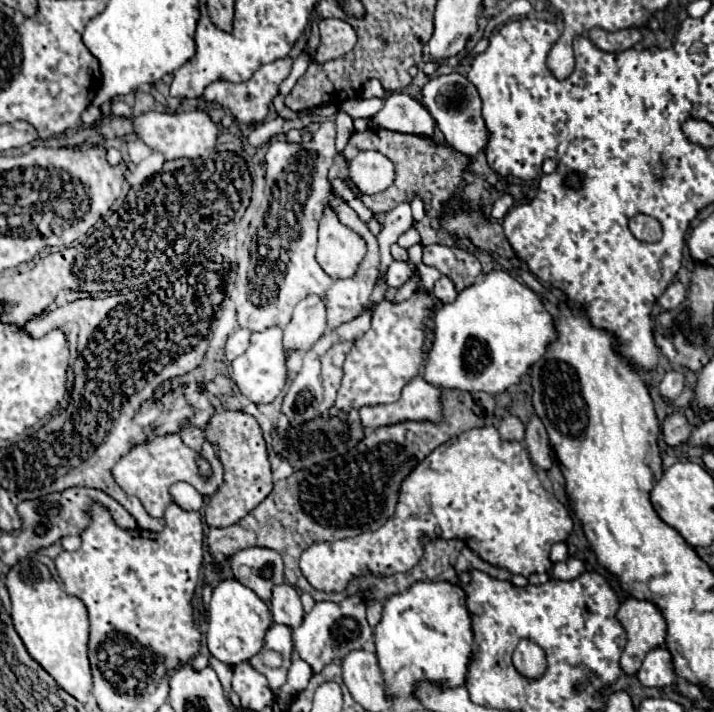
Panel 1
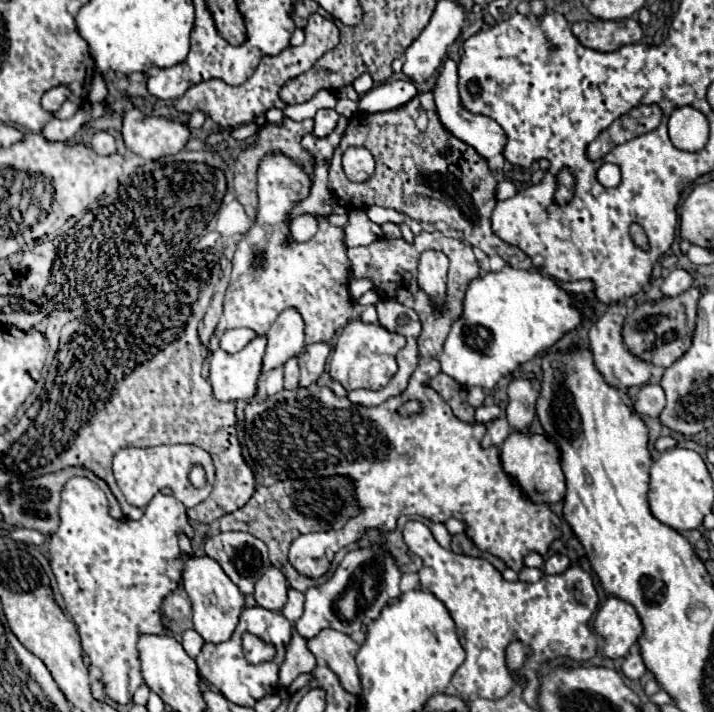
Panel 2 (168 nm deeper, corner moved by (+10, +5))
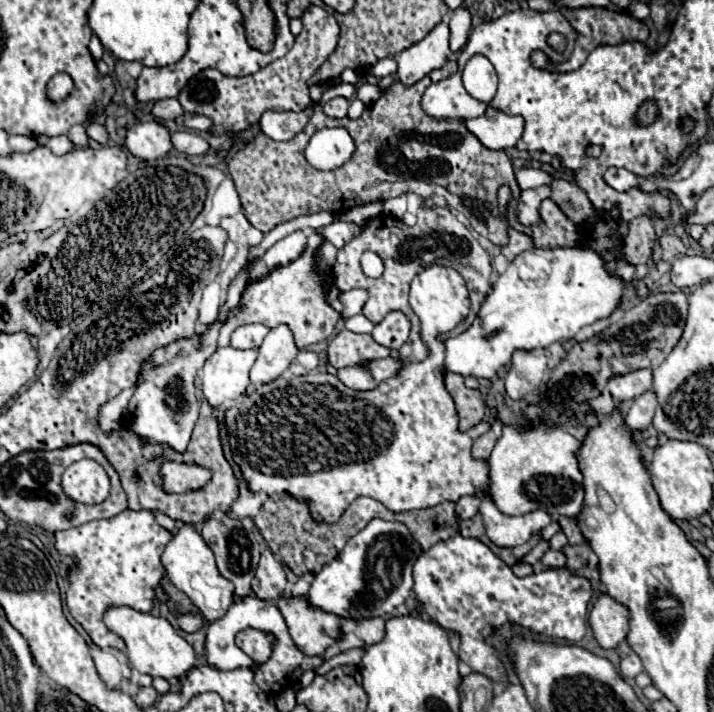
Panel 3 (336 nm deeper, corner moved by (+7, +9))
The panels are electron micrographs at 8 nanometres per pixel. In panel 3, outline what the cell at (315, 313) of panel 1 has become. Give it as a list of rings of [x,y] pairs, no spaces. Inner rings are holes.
[[[286,326],[272,328],[258,348],[258,358],[250,370],[252,384],[268,384],[276,380],[296,358],[298,348],[294,344],[292,332]]]

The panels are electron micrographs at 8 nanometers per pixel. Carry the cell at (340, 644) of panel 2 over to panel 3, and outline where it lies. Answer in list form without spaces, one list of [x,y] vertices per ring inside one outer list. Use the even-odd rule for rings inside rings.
[[[280,596],[278,598],[278,610],[282,612],[286,626],[290,630],[290,636],[294,640],[294,644],[310,656],[320,656],[326,652],[326,648],[330,644],[334,644],[336,640],[340,640],[340,620],[338,616],[332,616],[330,612],[320,612],[320,608],[312,608],[312,604],[308,604],[308,596]]]

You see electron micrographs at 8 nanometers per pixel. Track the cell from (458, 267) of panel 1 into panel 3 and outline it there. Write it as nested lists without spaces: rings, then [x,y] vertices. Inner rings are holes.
[[[422,204],[418,208],[418,222],[414,226],[406,226],[404,222],[400,222],[394,216],[382,214],[378,218],[370,220],[354,240],[350,240],[344,248],[338,250],[338,258],[334,264],[334,282],[342,292],[352,290],[352,288],[368,290],[368,300],[362,308],[362,314],[372,324],[382,322],[384,316],[392,310],[400,310],[408,316],[412,330],[410,330],[410,338],[400,348],[402,362],[422,362],[428,356],[428,348],[424,346],[424,342],[420,338],[420,320],[416,318],[416,314],[408,306],[408,292],[410,292],[412,278],[416,274],[420,274],[428,264],[434,264],[434,262],[440,266],[454,268],[466,280],[466,286],[470,292],[470,300],[472,300],[470,316],[467,316],[466,320],[445,335],[453,337],[464,332],[472,324],[472,320],[476,318],[476,312],[480,310],[480,304],[484,302],[484,296],[490,290],[492,262],[490,262],[488,252],[480,246],[476,234],[468,226],[464,226],[446,206],[430,208],[430,206]],[[364,250],[378,254],[380,260],[384,262],[384,274],[380,278],[368,278],[362,272],[360,256],[364,254]]]

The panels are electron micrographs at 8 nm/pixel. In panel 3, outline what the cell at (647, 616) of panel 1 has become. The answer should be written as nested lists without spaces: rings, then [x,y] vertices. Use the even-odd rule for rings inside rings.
[[[600,594],[590,610],[590,628],[602,648],[616,648],[628,634],[628,610],[608,594]]]

